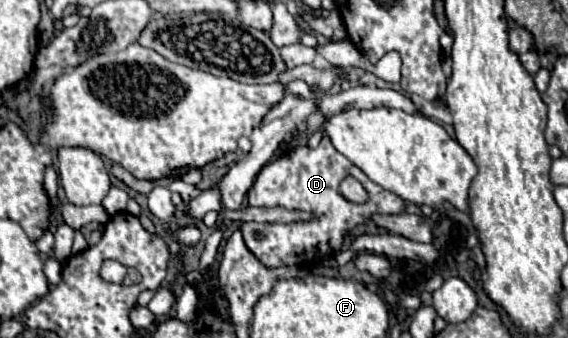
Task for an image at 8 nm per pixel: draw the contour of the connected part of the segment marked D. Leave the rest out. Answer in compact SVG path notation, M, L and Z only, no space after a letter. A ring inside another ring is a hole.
M327 136L321 138L317 148L297 146L293 152L277 158L275 162L269 162L257 174L255 184L247 194L247 200L249 200L249 206L263 206L263 208L281 206L287 210L303 210L311 214L311 220L307 222L289 222L289 224L243 222L241 224L241 232L247 248L267 268L279 268L279 266L305 268L309 262L311 266L319 264L321 260L341 252L343 238L357 224L369 224L371 216L375 214L401 214L405 210L405 202L399 196L371 182L353 162L349 162L343 154L335 150L335 146L329 142ZM347 176L355 176L367 190L369 200L365 204L349 202L339 194L339 184ZM255 230L265 234L263 240L257 240L253 236Z

